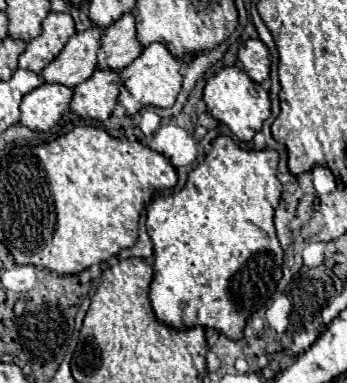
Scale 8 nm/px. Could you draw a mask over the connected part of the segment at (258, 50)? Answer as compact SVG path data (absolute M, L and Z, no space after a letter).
M248 38L242 42L240 50L238 50L238 58L244 66L244 70L248 70L248 76L254 82L266 82L270 76L270 64L272 64L272 56L268 46L260 40L260 38Z

